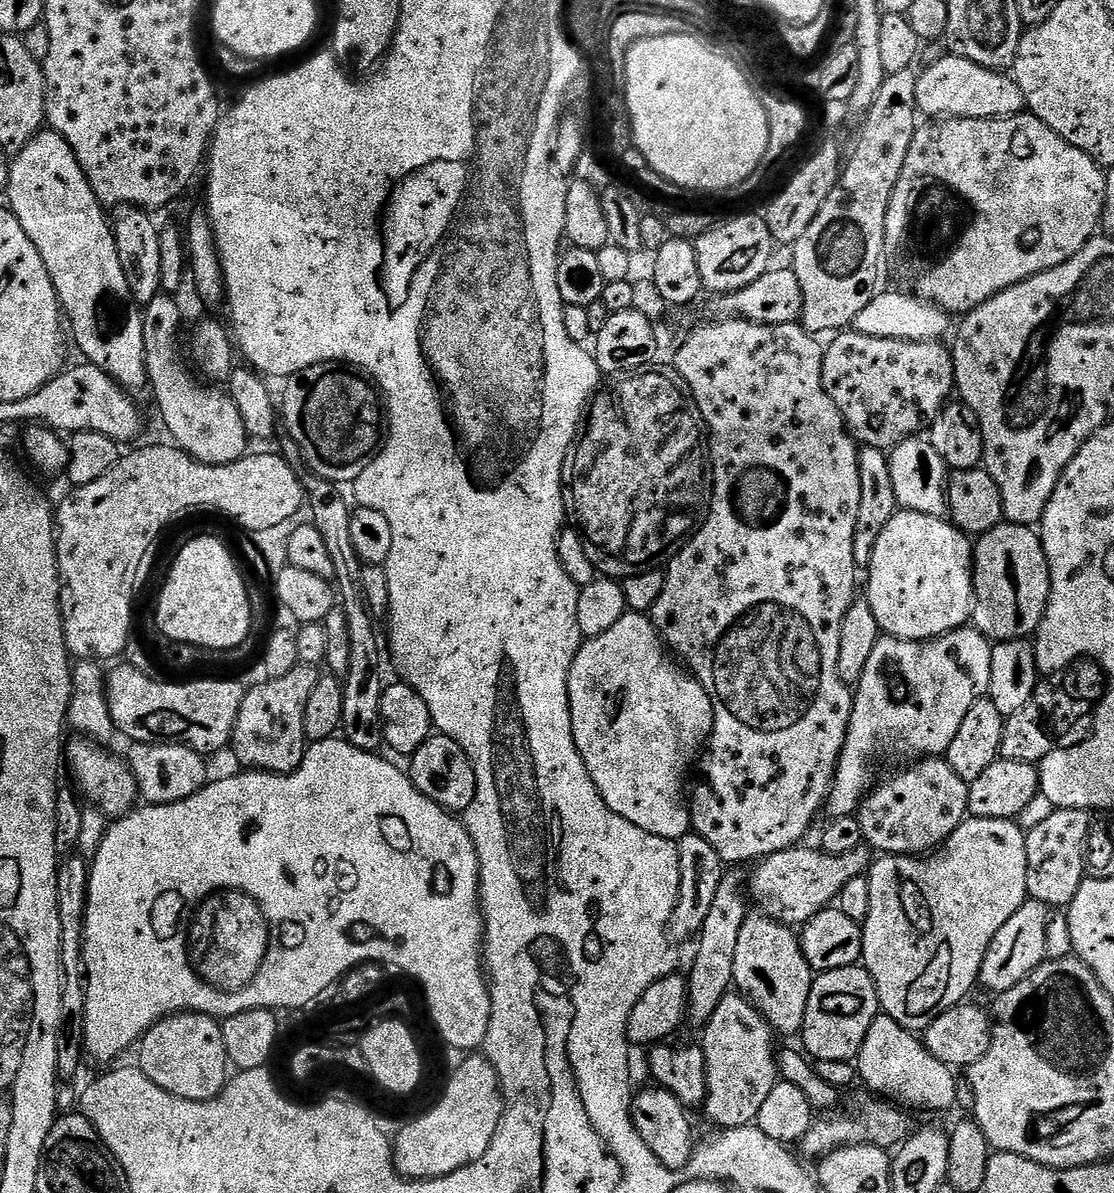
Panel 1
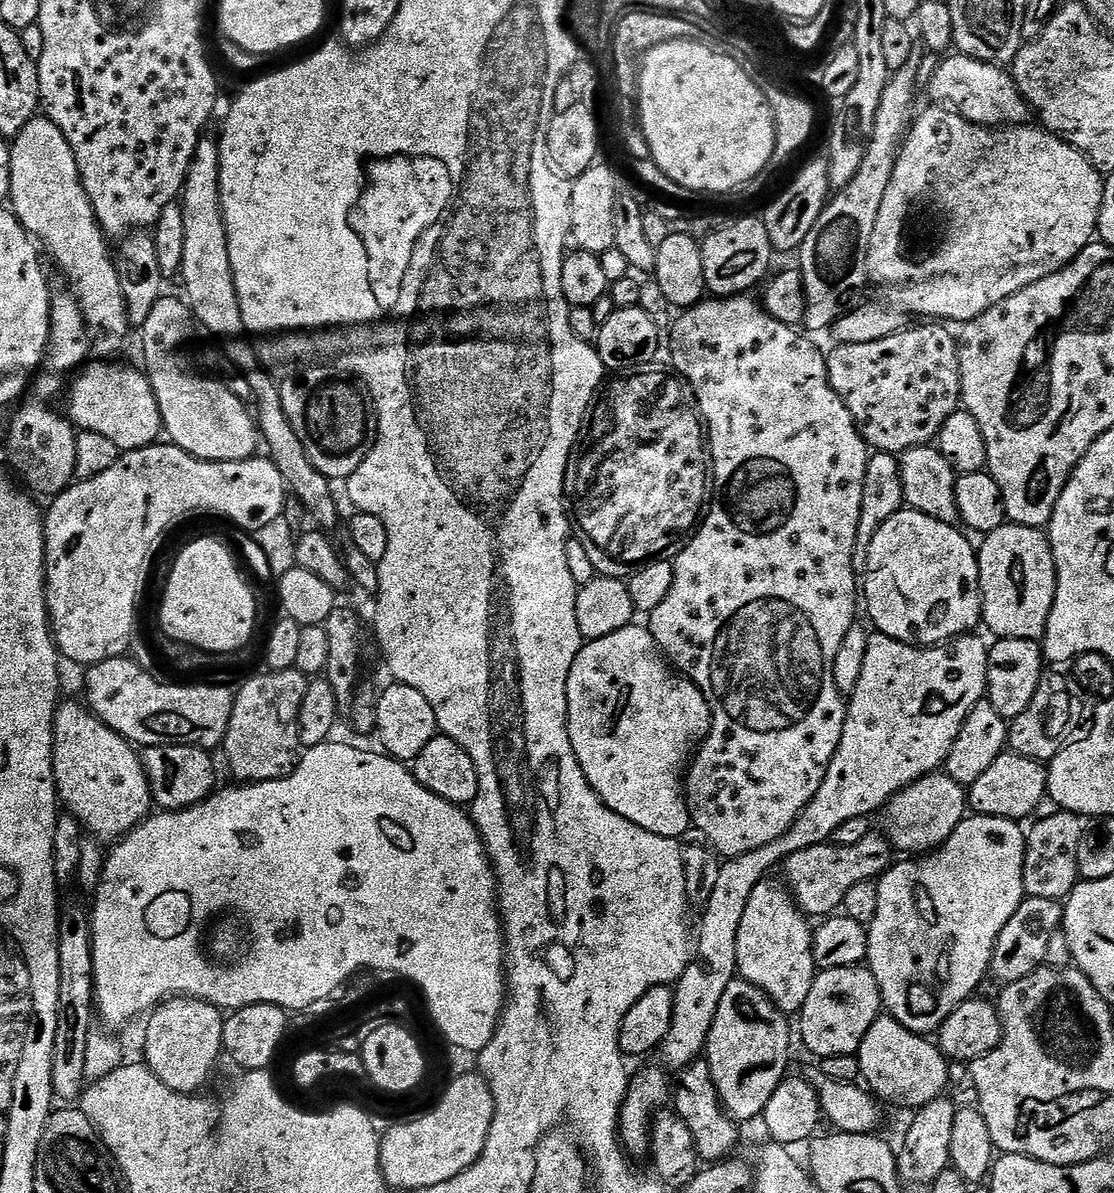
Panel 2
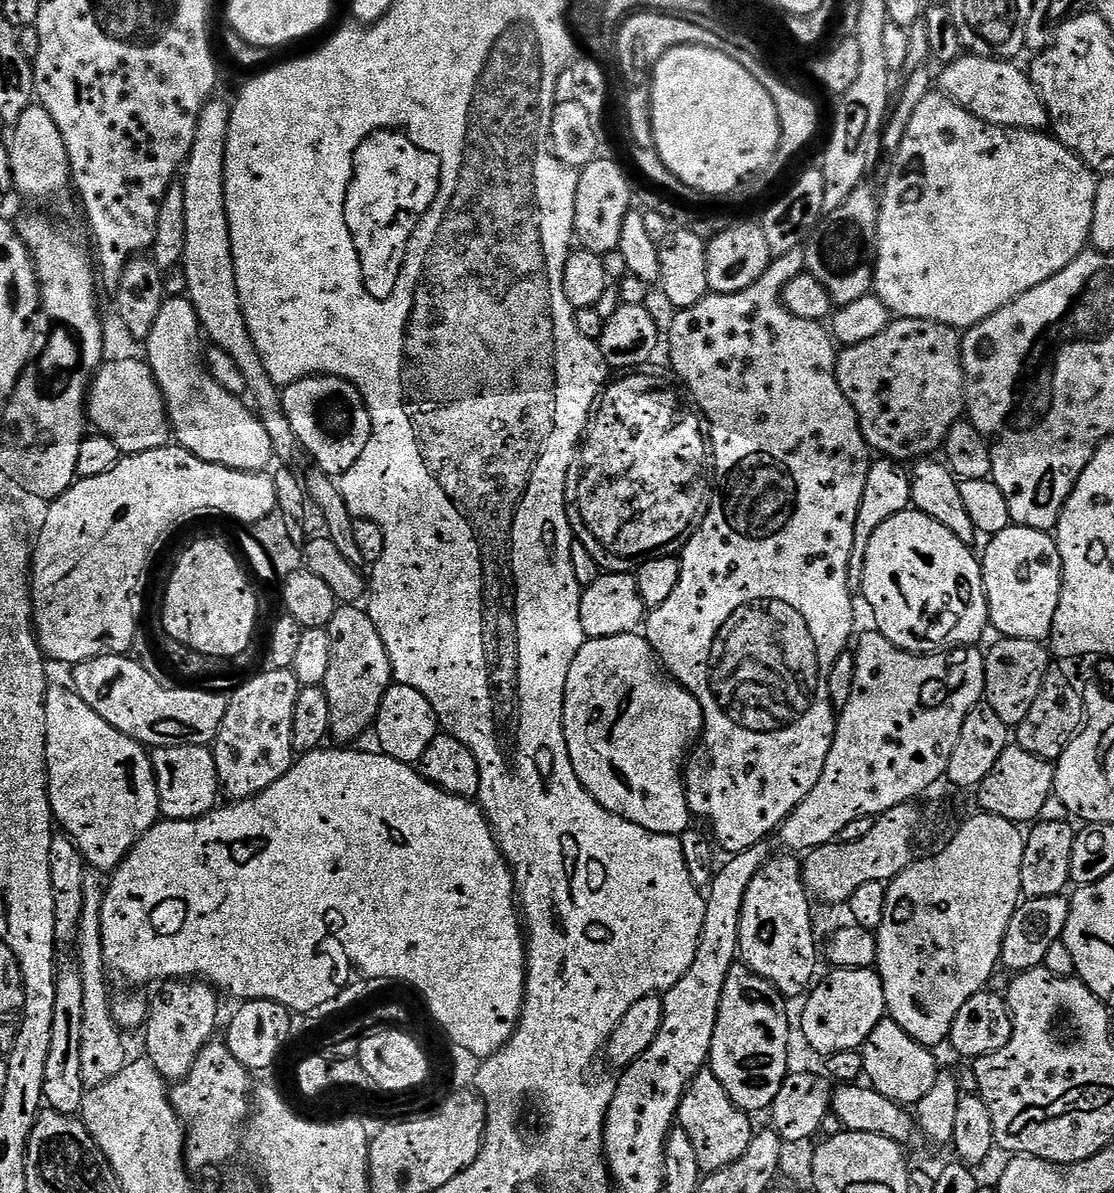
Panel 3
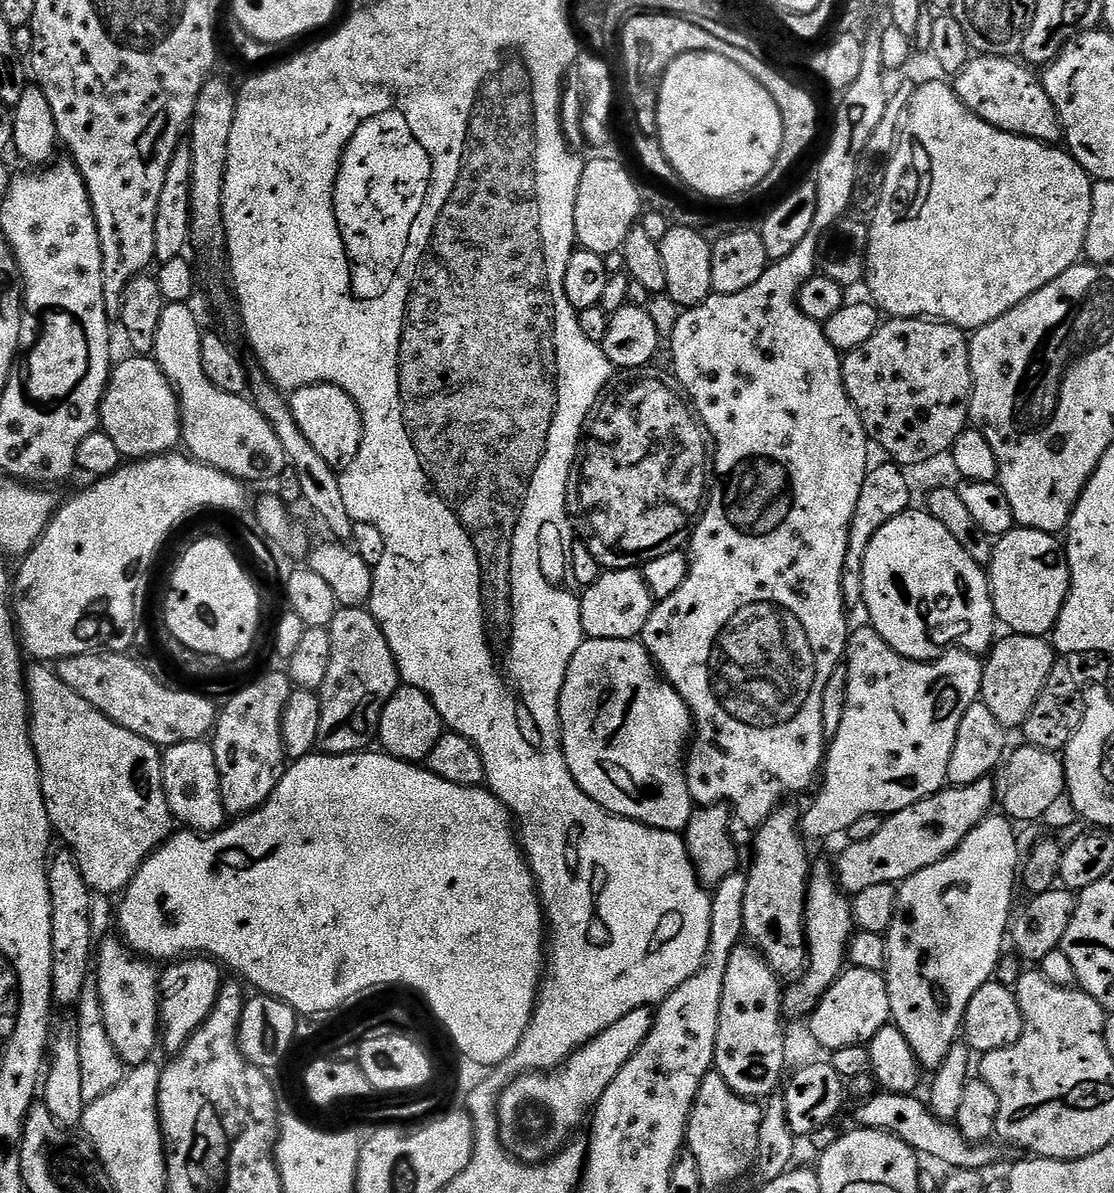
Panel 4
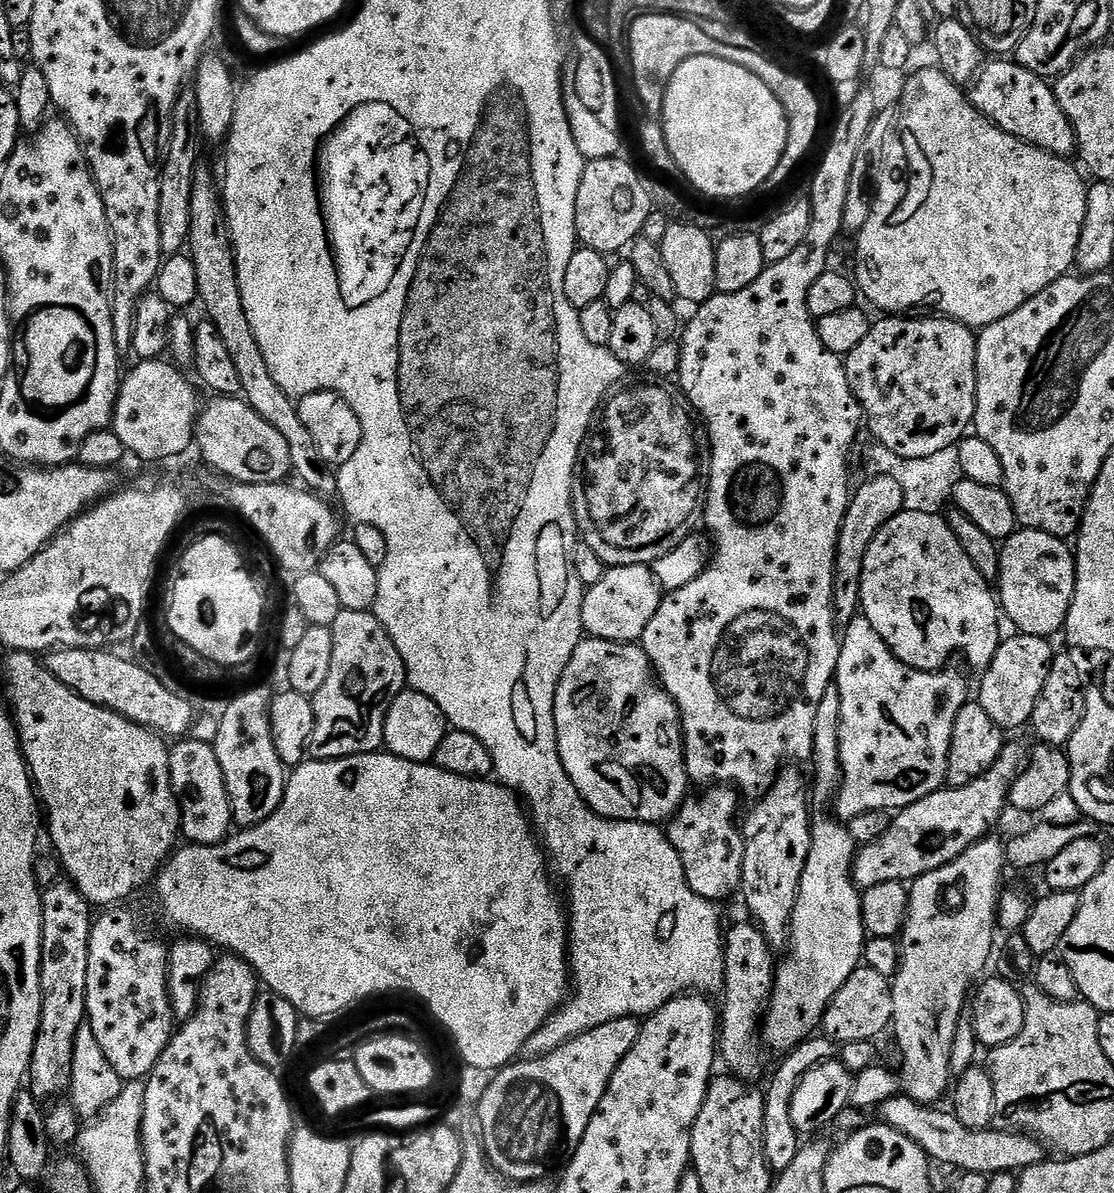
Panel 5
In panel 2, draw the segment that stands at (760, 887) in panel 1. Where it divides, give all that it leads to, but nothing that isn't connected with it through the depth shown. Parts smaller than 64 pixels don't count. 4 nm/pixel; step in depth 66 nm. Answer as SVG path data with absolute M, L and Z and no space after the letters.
M869 834L862 838L862 842L841 848L834 843L825 842L806 850L798 850L798 854L789 856L782 865L783 879L792 899L805 916L827 918L843 905L846 890L858 886L858 882L875 881L884 875L884 871L890 867L888 852L890 853L890 845L880 834Z

